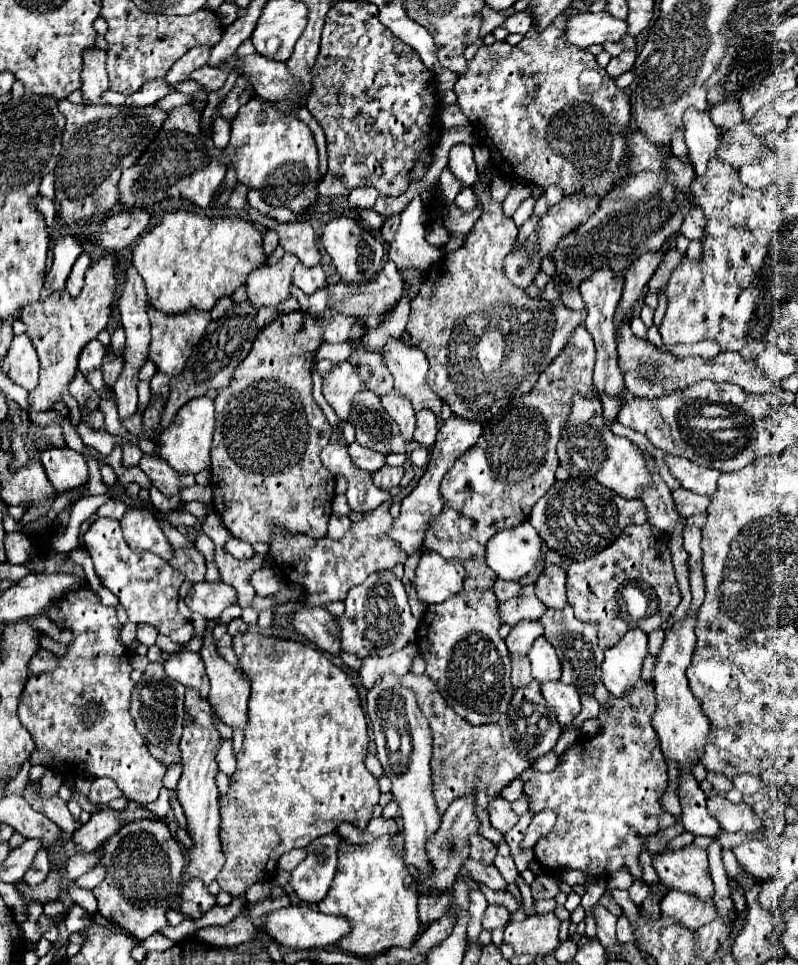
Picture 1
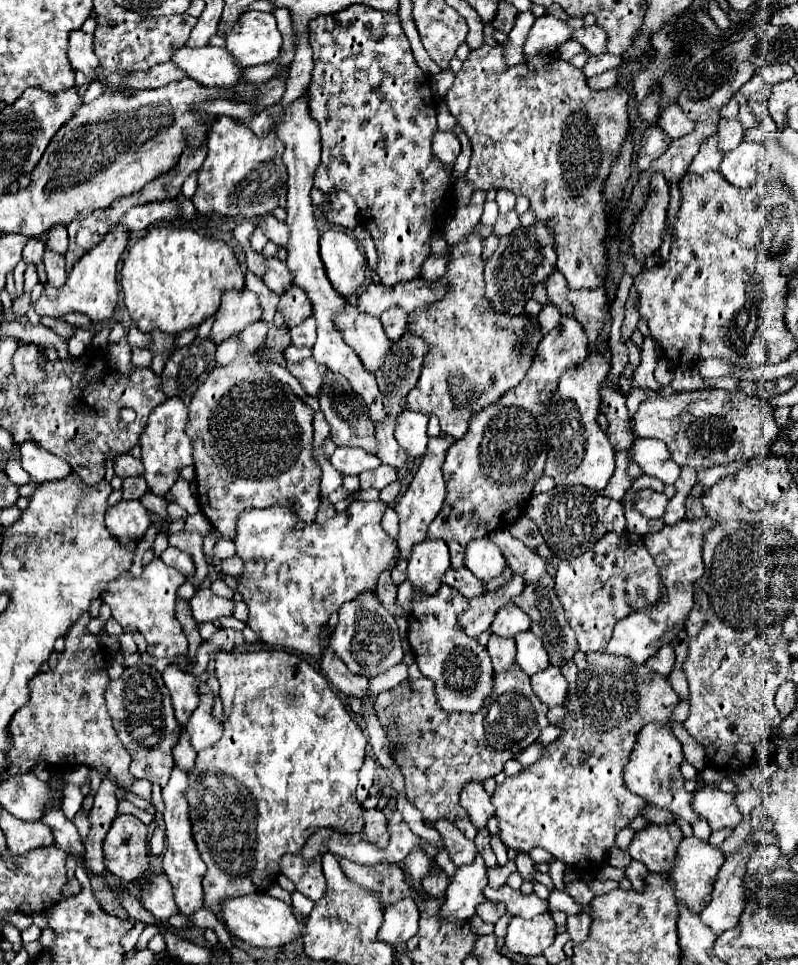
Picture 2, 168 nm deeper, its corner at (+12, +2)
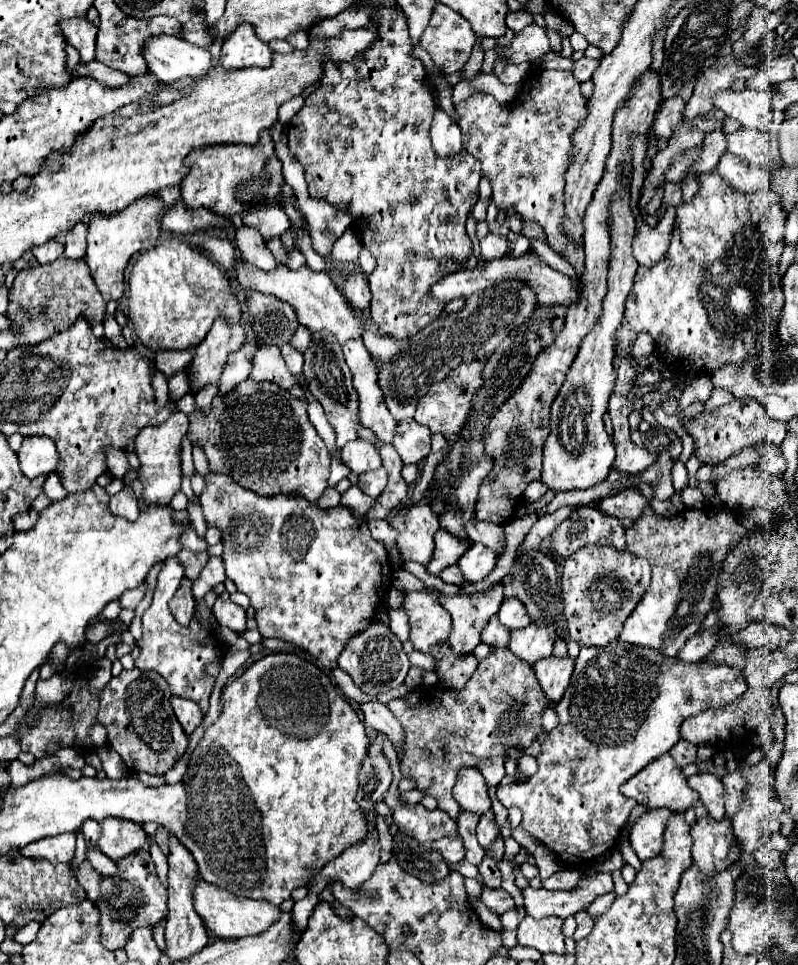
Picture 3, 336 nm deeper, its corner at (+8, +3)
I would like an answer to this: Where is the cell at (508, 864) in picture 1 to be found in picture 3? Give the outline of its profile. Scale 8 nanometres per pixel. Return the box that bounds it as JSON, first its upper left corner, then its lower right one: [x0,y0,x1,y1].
[477,811,501,849]

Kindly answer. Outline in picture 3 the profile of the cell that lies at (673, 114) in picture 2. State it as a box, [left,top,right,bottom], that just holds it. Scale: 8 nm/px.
[653,97,685,139]

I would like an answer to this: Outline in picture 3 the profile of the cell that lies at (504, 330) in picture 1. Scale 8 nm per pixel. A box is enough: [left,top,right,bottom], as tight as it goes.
[413,361,485,437]

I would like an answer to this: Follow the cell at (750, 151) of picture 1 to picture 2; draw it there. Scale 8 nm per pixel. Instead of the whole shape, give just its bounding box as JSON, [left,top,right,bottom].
[689,134,723,174]

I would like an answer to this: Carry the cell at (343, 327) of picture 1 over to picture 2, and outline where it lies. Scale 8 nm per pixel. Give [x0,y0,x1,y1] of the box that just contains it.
[289,318,317,348]

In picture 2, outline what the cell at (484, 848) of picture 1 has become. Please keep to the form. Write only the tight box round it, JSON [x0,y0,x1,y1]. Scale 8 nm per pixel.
[433,820,479,866]

